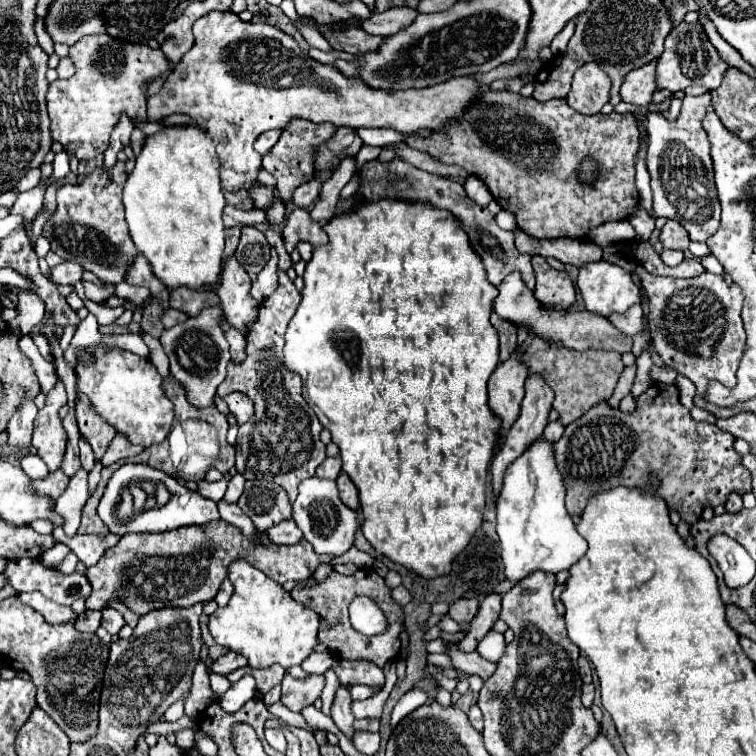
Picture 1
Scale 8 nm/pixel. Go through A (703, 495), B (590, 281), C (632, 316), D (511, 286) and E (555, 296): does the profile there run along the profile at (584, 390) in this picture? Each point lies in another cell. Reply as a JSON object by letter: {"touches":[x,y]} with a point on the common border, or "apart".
{"A":{"touches":[585,411]},"B":"apart","C":"apart","D":{"touches":[577,349]},"E":"apart"}

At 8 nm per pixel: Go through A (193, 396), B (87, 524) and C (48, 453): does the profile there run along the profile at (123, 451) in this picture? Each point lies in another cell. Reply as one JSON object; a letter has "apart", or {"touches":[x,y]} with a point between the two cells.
{"A":"apart","B":{"touches":[114,463]},"C":"apart"}

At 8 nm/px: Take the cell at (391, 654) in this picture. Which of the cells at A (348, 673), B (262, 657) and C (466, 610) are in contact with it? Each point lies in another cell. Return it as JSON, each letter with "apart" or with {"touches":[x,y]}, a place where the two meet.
{"A":{"touches":[360,660]},"B":{"touches":[312,609]},"C":"apart"}

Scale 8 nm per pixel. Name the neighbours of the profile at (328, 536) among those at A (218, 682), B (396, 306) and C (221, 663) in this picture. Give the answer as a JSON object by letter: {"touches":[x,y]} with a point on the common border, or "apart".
{"A":"apart","B":{"touches":[360,519]},"C":"apart"}

